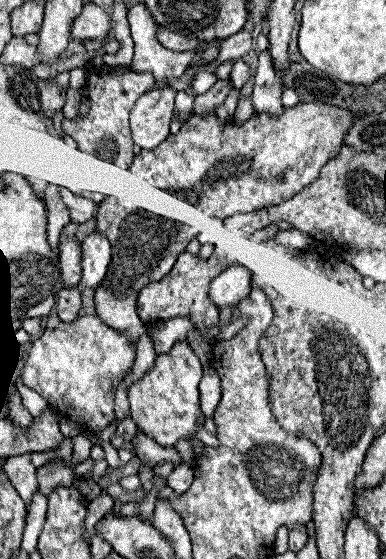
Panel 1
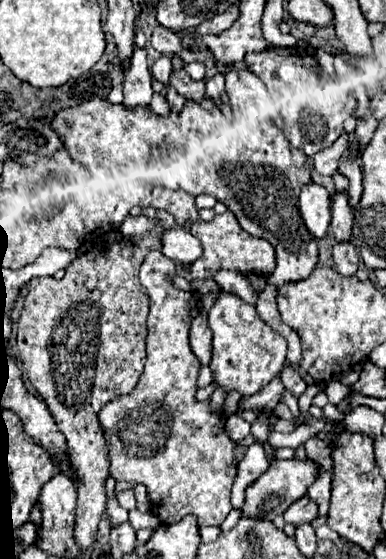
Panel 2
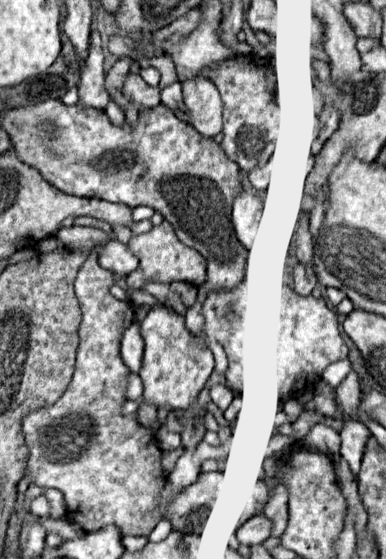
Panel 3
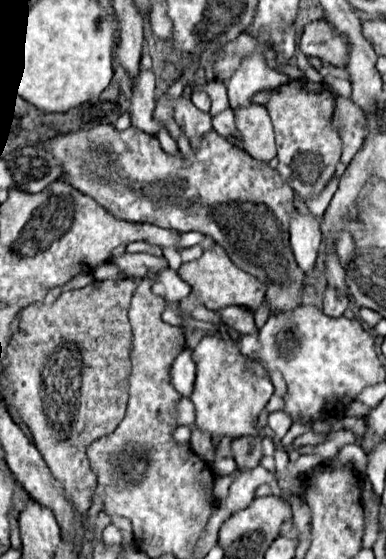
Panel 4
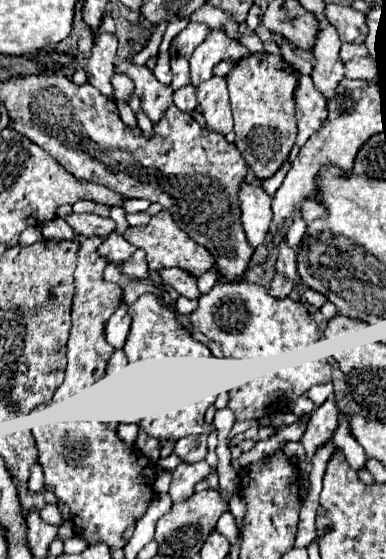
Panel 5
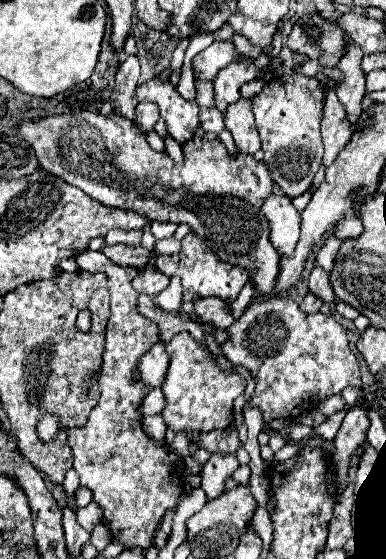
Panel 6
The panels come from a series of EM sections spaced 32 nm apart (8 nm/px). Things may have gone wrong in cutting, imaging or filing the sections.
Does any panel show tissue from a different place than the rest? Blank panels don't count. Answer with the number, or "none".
none

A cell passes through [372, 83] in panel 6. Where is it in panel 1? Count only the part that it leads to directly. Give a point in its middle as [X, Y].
[18, 51]

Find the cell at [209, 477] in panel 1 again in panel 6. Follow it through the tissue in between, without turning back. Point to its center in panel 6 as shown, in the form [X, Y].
[136, 481]

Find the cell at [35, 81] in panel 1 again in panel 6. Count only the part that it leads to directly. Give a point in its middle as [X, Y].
[385, 131]

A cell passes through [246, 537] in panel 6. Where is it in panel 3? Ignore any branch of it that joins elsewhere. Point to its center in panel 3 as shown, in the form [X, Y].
[253, 532]

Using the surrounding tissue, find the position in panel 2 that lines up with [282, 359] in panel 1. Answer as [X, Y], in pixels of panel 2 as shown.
[130, 316]

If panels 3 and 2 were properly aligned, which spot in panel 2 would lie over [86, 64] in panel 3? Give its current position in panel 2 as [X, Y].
[130, 61]

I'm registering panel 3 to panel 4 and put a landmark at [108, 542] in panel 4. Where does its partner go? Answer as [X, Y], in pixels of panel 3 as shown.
[38, 513]

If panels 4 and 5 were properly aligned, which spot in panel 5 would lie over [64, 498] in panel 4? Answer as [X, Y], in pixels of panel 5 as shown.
[3, 475]

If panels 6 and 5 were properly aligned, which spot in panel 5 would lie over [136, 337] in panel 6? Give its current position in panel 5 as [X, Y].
[100, 304]

